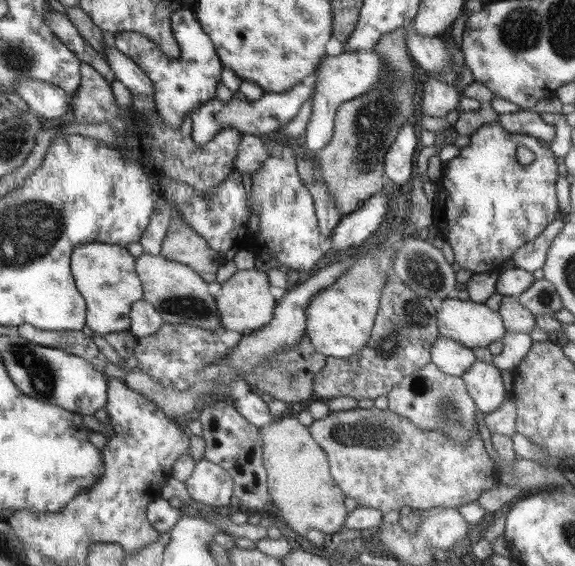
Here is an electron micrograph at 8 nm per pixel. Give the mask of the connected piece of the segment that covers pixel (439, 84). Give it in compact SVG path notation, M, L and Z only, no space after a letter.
M429 77L421 85L421 105L424 114L445 118L451 110L457 109L461 91L451 87L436 77Z

